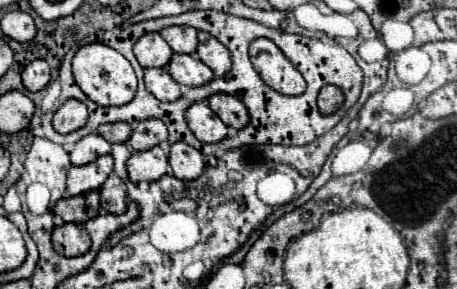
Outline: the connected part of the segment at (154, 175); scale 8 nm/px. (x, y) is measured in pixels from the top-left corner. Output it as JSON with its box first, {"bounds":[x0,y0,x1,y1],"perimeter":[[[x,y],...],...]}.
{"bounds":[126,145,168,183],"perimeter":[[[156,145],[152,149],[148,149],[148,151],[132,153],[130,159],[126,161],[126,169],[128,169],[128,177],[130,177],[132,183],[156,181],[166,173],[168,157],[162,151],[162,147]]]}

